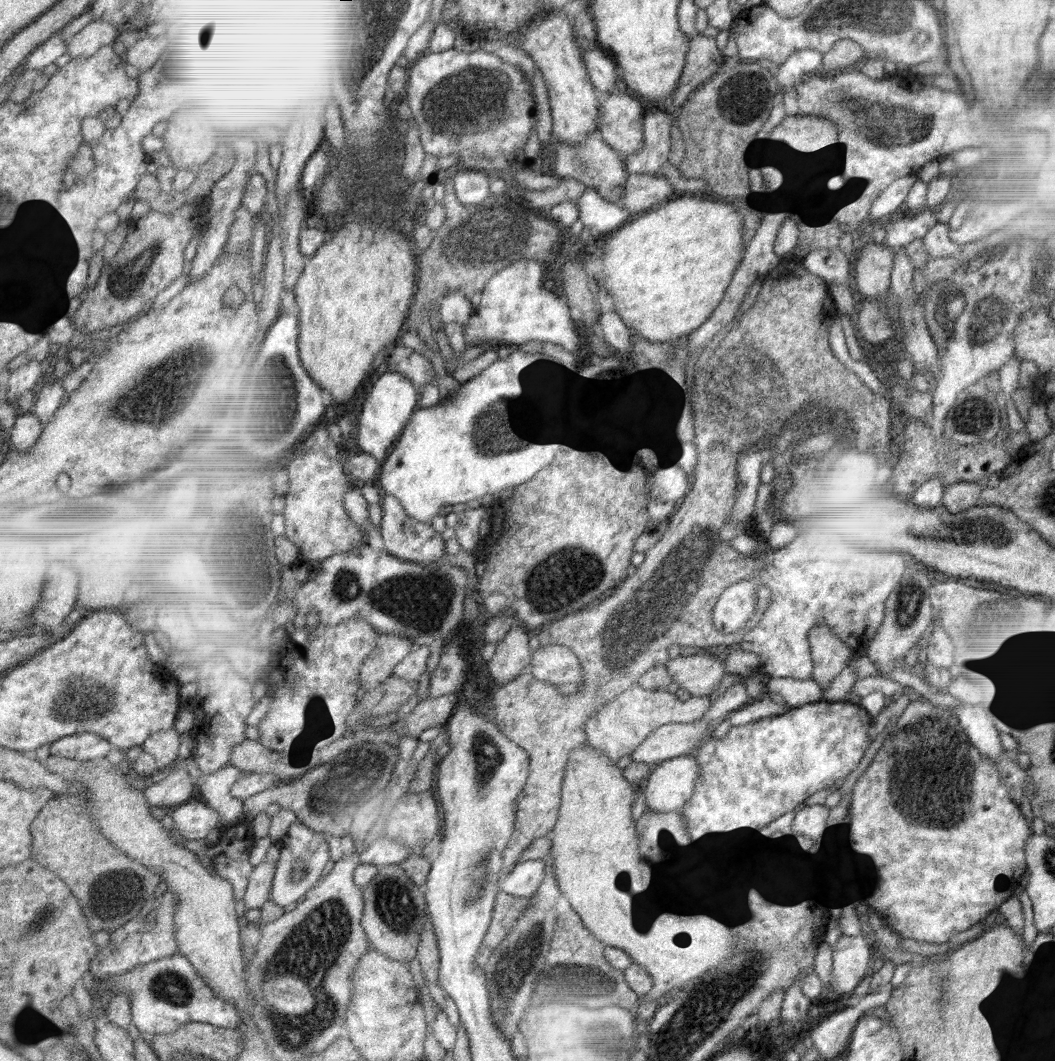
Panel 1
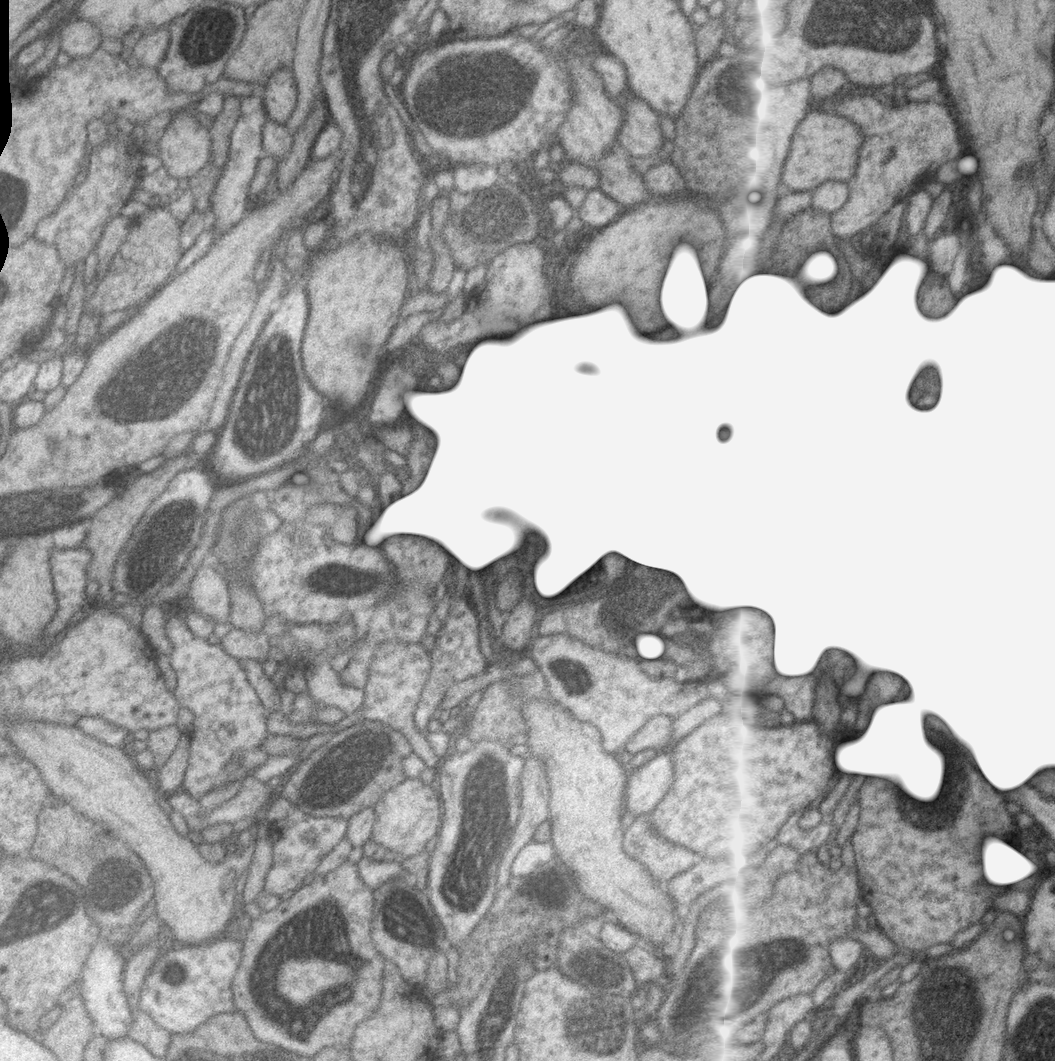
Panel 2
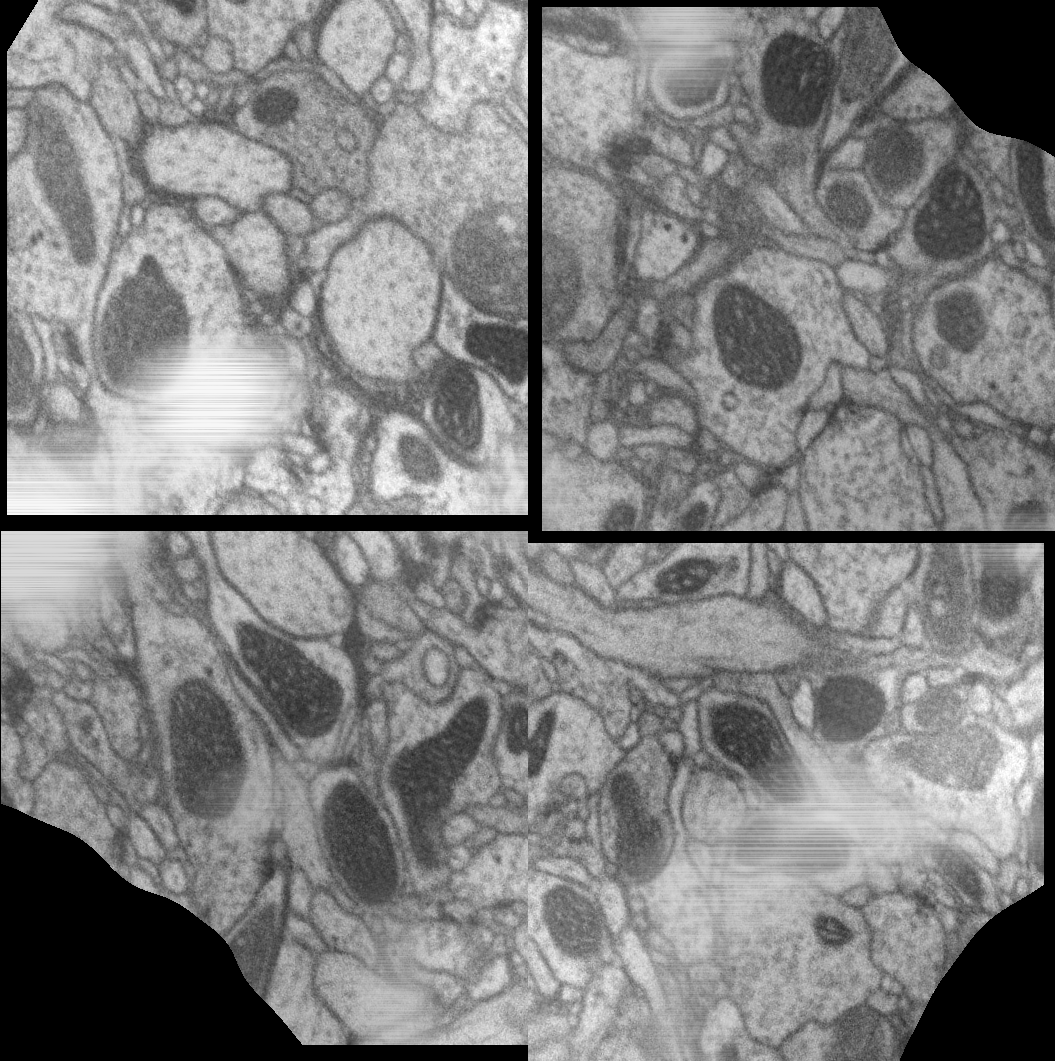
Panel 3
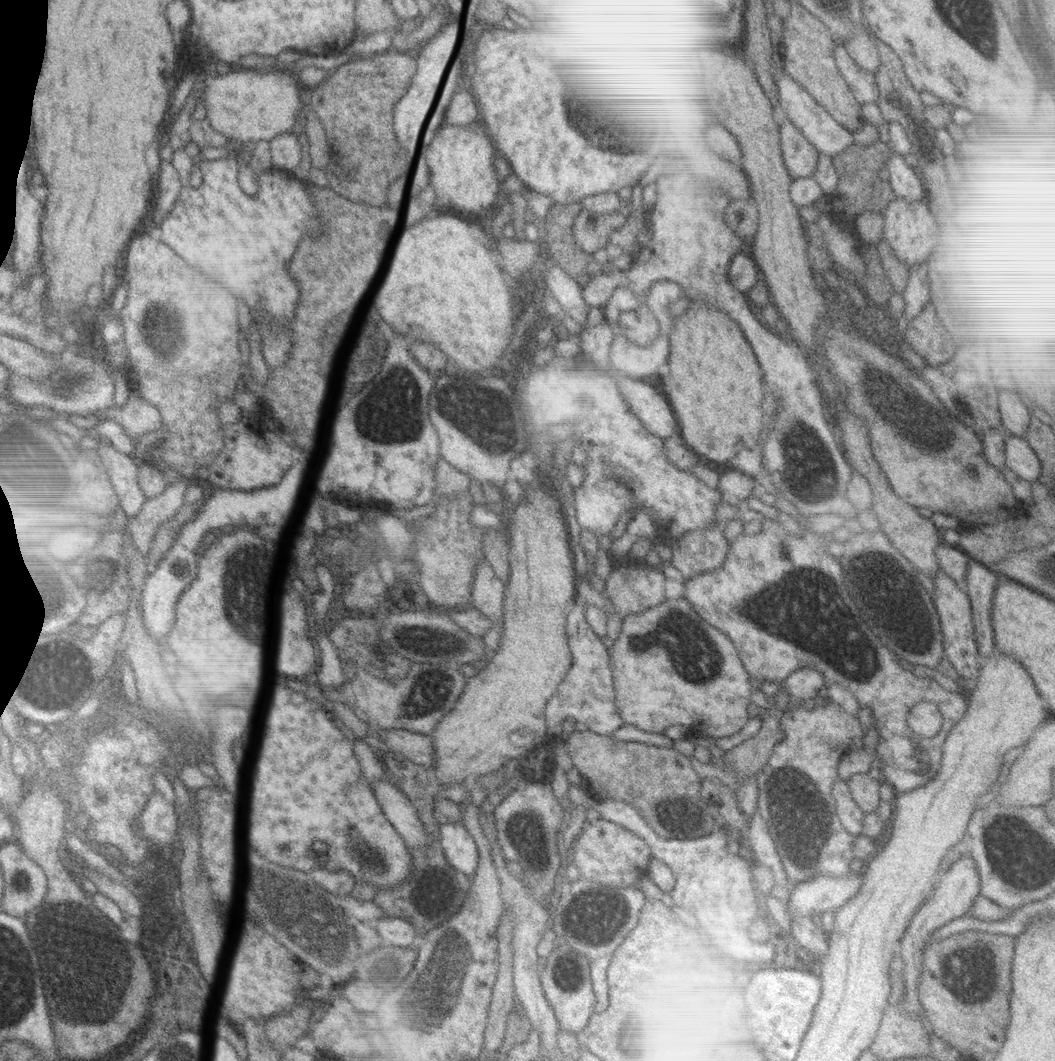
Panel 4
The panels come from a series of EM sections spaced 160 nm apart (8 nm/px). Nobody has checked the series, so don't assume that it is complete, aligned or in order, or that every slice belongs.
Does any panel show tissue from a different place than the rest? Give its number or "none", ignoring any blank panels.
none

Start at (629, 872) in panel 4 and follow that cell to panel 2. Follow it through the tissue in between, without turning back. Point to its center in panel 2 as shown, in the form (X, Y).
(407, 816)

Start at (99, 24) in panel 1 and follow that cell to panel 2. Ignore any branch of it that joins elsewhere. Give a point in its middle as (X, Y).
(78, 38)

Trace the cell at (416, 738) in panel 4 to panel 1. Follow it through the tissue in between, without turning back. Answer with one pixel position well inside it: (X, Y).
(675, 740)

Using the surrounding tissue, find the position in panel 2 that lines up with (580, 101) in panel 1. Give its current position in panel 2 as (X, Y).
(580, 90)

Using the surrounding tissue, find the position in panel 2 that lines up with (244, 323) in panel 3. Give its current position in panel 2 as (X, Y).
(539, 173)

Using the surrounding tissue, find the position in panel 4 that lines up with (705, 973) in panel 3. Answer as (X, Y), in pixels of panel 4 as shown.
(749, 941)

